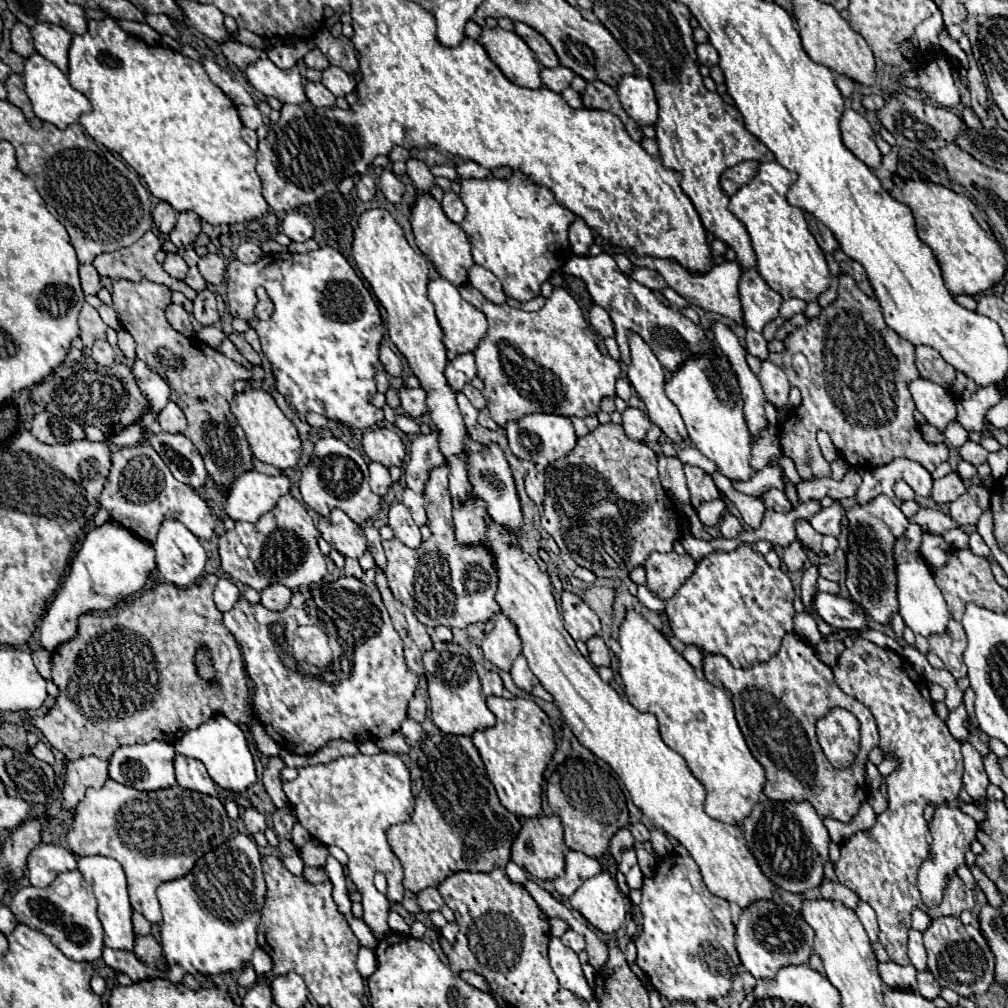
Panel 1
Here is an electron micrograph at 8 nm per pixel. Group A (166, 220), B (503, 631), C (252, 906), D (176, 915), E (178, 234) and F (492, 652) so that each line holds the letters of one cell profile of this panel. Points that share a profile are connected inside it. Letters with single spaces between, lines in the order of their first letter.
A
B F
C D
E

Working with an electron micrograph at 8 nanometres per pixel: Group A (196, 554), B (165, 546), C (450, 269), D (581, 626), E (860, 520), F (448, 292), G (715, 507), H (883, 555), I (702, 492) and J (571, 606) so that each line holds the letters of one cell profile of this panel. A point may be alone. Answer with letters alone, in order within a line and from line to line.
A B
C
D J
E H
F
G
I

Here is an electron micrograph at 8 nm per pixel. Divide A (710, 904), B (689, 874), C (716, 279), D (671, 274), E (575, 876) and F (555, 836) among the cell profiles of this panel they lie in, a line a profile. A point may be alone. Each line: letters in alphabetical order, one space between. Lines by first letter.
A B
C D
E
F

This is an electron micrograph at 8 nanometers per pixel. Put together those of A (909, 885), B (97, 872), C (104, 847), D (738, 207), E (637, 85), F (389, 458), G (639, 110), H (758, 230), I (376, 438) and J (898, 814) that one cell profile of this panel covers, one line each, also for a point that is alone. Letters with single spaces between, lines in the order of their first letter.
A J
B
C
D H
E G
F I

